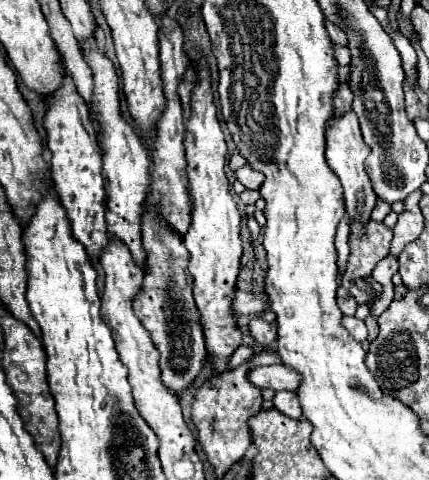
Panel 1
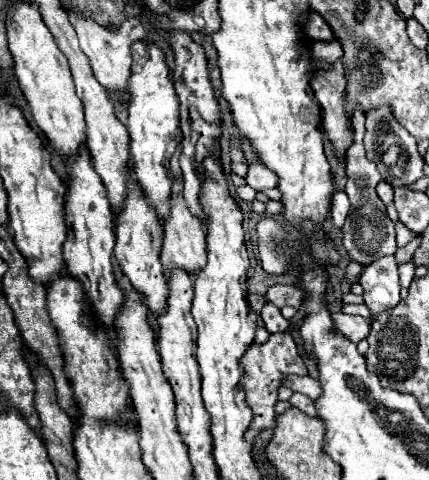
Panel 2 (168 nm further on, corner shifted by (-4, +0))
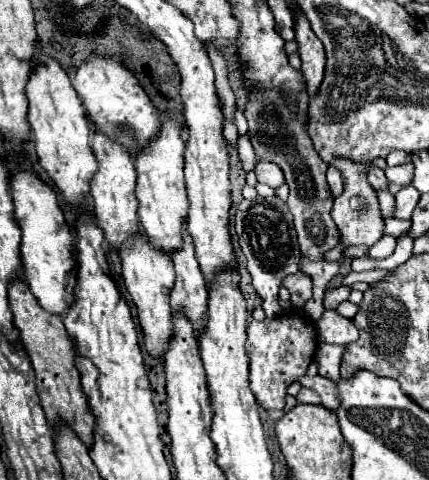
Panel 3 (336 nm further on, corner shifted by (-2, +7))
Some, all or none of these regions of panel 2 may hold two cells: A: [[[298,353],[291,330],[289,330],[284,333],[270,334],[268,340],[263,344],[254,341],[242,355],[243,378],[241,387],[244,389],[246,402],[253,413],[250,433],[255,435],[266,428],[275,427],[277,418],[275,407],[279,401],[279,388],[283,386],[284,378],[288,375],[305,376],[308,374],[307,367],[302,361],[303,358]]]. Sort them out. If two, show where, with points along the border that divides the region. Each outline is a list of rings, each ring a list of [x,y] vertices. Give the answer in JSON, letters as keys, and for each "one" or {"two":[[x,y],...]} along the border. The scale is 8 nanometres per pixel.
{"A":"one"}

